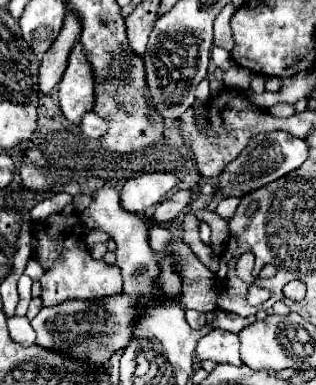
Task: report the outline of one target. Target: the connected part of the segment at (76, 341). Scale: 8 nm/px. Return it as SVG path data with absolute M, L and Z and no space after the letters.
M126 294L116 298L102 298L102 302L88 302L88 300L72 300L62 302L52 308L42 308L38 316L32 320L32 328L36 330L36 344L44 348L60 350L62 354L76 356L88 362L108 364L108 358L114 350L126 348L132 336L132 302L128 302Z

